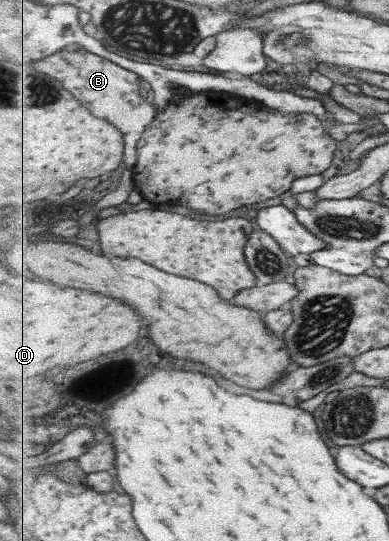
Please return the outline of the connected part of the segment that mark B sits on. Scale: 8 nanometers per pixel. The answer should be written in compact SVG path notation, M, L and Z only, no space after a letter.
M83 48L77 51L58 51L44 60L34 62L33 66L38 72L59 80L92 114L106 118L116 128L120 128L126 140L126 164L128 168L136 166L138 140L156 118L156 105L146 102L140 94L141 78L138 74Z

